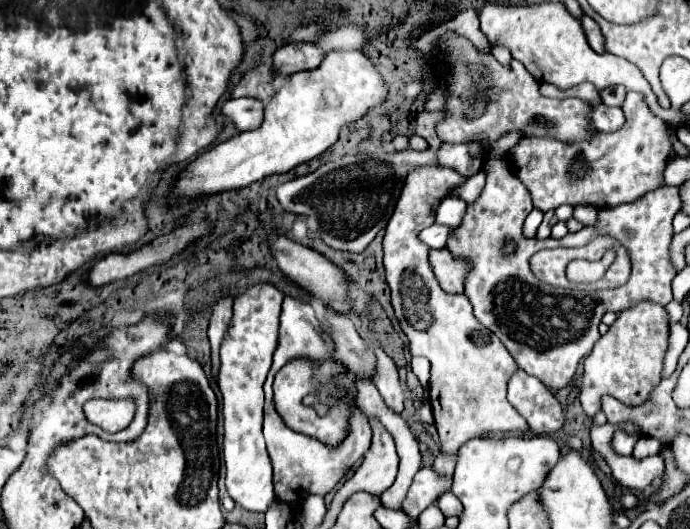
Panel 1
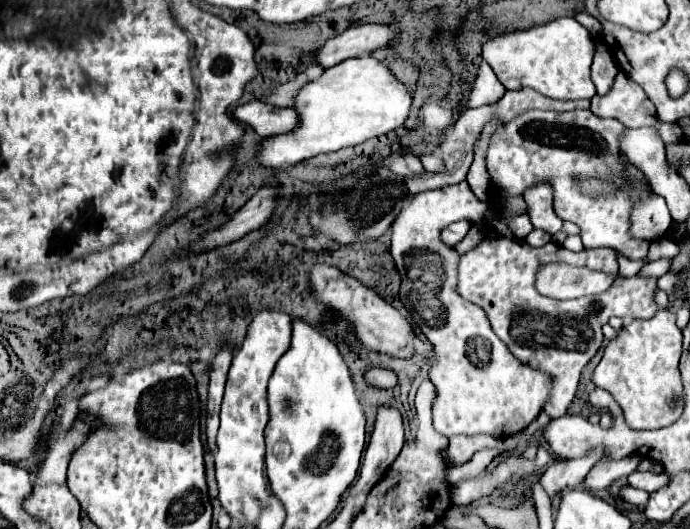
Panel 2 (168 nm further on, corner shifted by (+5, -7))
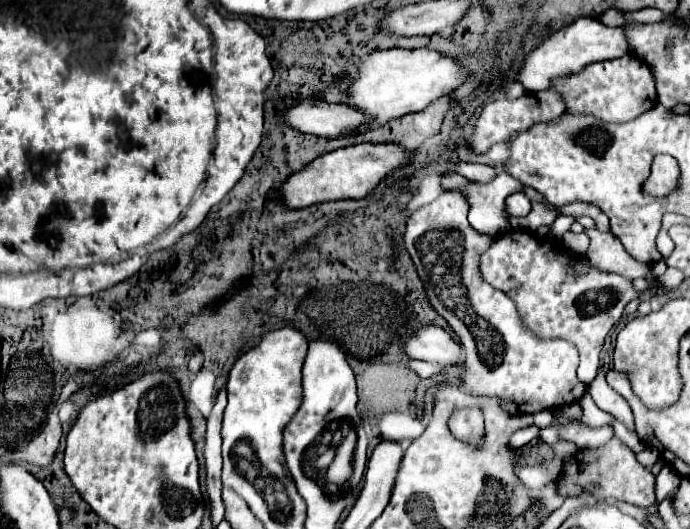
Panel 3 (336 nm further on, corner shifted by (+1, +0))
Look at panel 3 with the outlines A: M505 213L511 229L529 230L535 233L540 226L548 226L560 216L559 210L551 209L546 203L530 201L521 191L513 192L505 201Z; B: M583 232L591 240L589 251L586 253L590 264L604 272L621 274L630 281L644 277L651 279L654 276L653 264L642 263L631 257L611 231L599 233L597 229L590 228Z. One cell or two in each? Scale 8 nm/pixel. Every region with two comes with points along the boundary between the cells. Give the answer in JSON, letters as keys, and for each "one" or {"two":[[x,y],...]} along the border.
{"A":{"two":[[531,201],[530,209],[526,215],[509,216],[507,218]]},"B":"one"}

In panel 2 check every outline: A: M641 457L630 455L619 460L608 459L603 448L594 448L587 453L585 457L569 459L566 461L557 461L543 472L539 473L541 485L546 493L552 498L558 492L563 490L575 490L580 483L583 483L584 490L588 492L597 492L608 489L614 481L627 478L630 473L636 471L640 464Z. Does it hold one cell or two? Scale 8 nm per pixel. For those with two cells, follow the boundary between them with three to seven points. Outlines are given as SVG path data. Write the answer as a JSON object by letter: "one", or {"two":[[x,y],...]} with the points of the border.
{"A":{"two":[[607,458],[599,460],[585,475],[583,482]]}}

